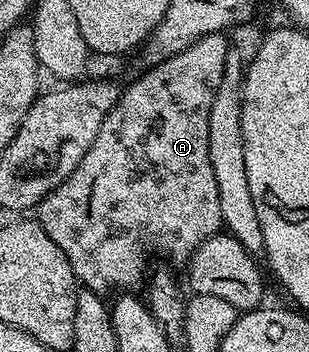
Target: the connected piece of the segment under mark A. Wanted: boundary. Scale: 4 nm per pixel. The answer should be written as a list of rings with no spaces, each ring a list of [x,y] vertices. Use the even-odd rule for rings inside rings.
[[[221,33],[218,35],[204,35],[194,45],[190,45],[185,51],[179,51],[176,55],[171,55],[168,59],[163,59],[161,63],[149,66],[145,75],[140,75],[127,88],[123,88],[120,100],[112,107],[112,111],[102,121],[102,129],[98,129],[98,137],[94,137],[94,145],[86,149],[86,157],[58,189],[54,189],[40,202],[38,208],[38,222],[46,233],[50,233],[50,241],[66,253],[66,261],[70,261],[70,269],[74,269],[77,280],[87,290],[97,293],[112,291],[111,293],[132,293],[137,290],[136,286],[143,284],[146,279],[146,272],[149,270],[148,258],[157,251],[160,255],[165,255],[174,262],[183,264],[191,259],[192,254],[211,235],[221,234],[224,221],[221,206],[218,203],[218,186],[214,179],[213,166],[210,163],[209,130],[207,126],[210,118],[211,102],[214,101],[215,91],[218,89],[222,79],[224,66],[226,65],[226,55],[230,48],[229,36]]]

